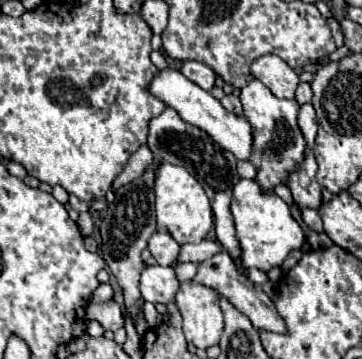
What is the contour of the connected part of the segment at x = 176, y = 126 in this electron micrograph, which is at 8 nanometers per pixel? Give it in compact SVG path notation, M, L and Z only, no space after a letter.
M164 108L160 116L156 116L154 120L150 120L150 132L148 132L148 148L152 150L156 160L168 162L168 164L178 164L184 166L198 182L200 186L206 190L212 210L214 210L214 226L216 226L216 240L222 244L222 248L230 254L232 262L236 264L236 268L248 276L248 270L242 266L242 248L238 244L236 238L236 230L234 230L234 220L230 214L230 202L232 202L232 188L238 182L238 174L236 174L236 158L234 154L222 150L214 140L210 140L210 136L206 132L202 132L200 128L186 124L176 110L172 108Z

